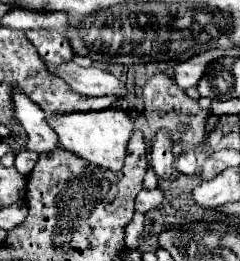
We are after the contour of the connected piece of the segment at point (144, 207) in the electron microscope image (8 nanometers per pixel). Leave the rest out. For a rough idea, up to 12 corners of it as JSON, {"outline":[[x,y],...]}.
{"outline":[[143,189],[135,197],[135,211],[147,213],[163,201],[161,189]]}

